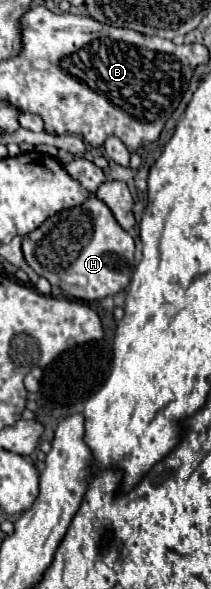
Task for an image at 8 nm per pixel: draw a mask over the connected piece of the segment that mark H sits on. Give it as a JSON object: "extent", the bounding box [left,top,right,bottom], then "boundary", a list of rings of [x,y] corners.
{"extent":[22,194,134,302],"boundary":[[[94,194],[82,206],[64,210],[30,232],[22,240],[22,252],[38,276],[58,286],[64,296],[84,302],[122,292],[134,272],[134,238],[120,228],[110,208]]]}

